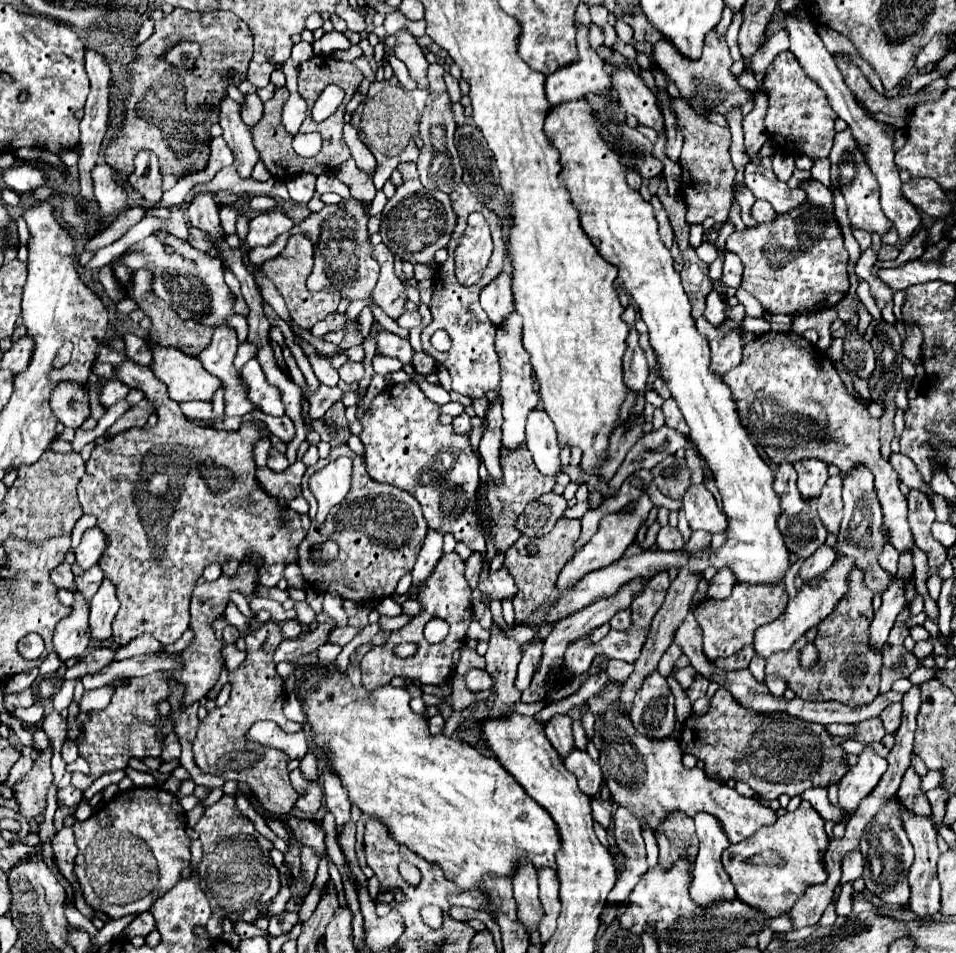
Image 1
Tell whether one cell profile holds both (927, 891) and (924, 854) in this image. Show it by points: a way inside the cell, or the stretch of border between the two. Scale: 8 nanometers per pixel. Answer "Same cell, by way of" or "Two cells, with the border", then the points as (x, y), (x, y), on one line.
Same cell, by way of (923, 890), (925, 879)

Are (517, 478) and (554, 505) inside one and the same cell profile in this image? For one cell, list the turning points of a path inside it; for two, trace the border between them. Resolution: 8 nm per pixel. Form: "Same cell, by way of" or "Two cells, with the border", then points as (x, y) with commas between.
Two cells, with the border (520, 535), (520, 532), (516, 531), (515, 528), (515, 522), (519, 514), (523, 512), (525, 506), (531, 500), (535, 500), (536, 497), (553, 491)

